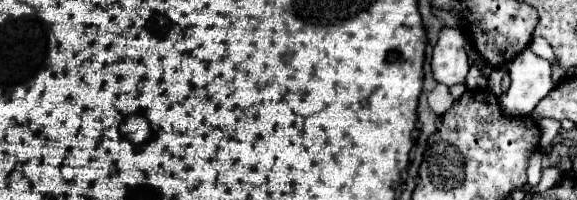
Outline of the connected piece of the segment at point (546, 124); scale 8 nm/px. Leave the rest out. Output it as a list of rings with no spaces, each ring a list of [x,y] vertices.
[[[546,118],[546,120],[540,120],[538,126],[540,126],[540,134],[542,134],[540,136],[540,150],[546,150],[552,144],[552,140],[558,136],[560,122]]]

